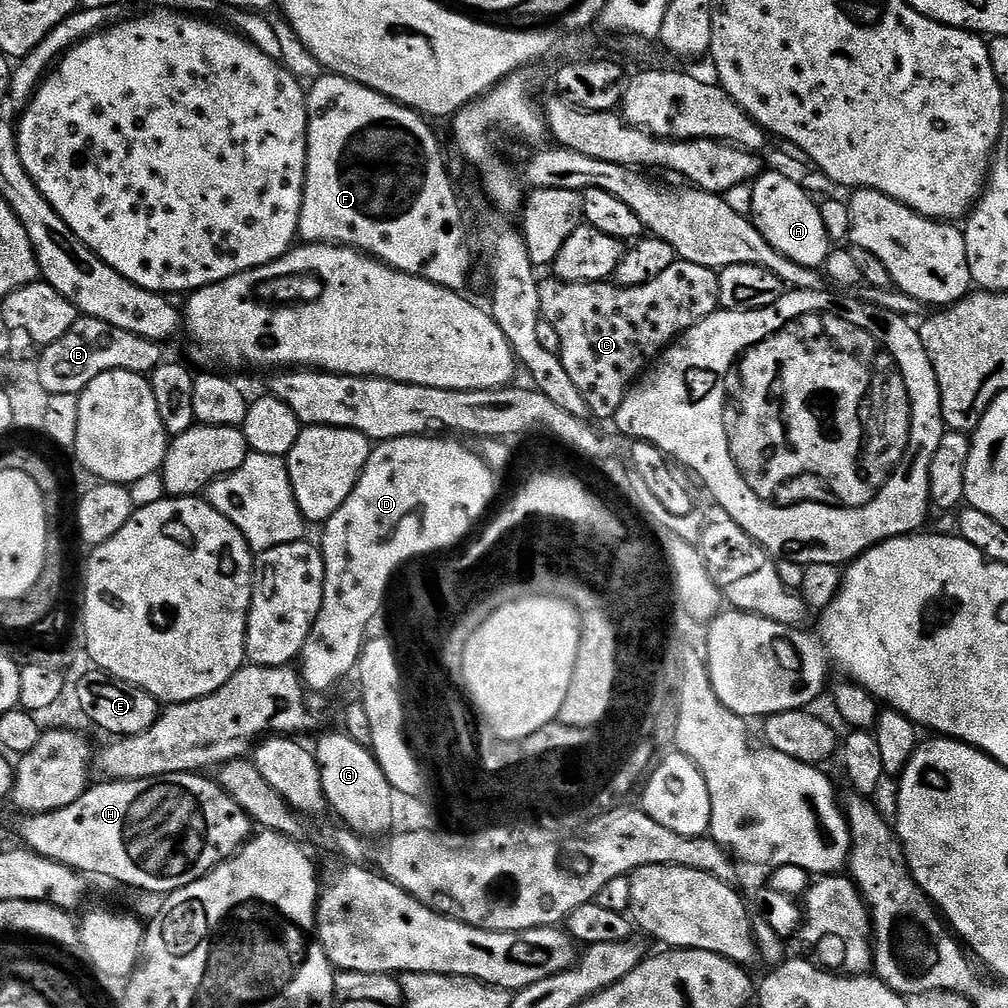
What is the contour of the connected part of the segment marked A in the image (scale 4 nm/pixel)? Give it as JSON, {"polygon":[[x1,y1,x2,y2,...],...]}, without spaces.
{"polygon":[[761,171,751,185,753,206,750,219,757,230,783,256,800,266,823,269,830,251,830,239,823,225,820,204,812,201,804,193,804,188,796,180,783,176,780,172]]}

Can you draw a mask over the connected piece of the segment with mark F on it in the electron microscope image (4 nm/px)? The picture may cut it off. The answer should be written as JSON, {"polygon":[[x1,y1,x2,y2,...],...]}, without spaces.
{"polygon":[[320,74,307,89,308,98,308,165,304,179,304,201,300,211,301,241,309,244,343,244,367,252,369,256,388,264,399,272,409,272,411,276,421,276,443,288,467,289,468,275,472,272,472,252,468,249,468,232,464,229,464,216,460,213,460,200,456,197,456,188,448,177,448,168,444,165,444,152,440,149,440,140,431,128,429,121,421,113,404,104,383,96,372,88,362,86,344,76]]}

